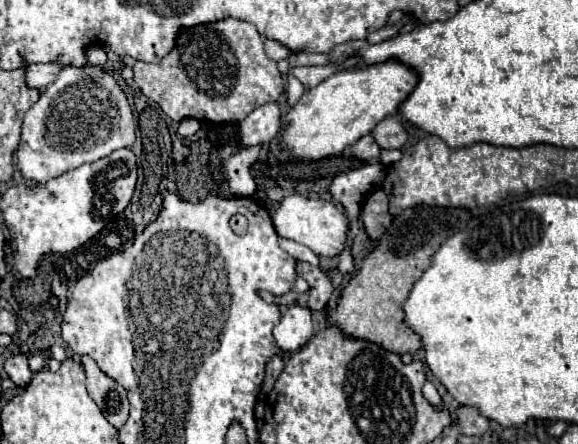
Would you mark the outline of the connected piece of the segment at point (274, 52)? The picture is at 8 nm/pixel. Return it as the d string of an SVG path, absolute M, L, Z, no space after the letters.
M264 39L264 51L266 51L266 55L268 55L270 59L274 59L274 61L288 59L288 55L290 55L290 51L288 51L286 47L282 47L280 43L270 41L270 39Z

